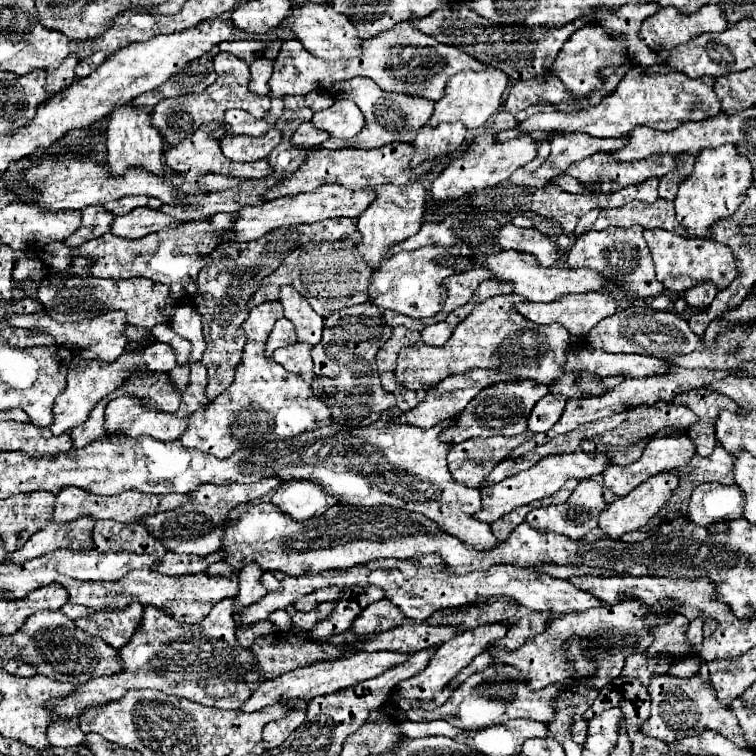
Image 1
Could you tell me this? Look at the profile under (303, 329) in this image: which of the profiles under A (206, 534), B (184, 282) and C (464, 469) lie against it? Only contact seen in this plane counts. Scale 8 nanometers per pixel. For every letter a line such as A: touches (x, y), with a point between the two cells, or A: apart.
A: apart
B: apart
C: apart

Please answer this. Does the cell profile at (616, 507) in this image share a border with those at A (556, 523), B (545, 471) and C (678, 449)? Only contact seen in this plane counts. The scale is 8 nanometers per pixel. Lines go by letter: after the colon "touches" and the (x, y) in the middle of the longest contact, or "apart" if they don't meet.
A: touches (601, 514)
B: apart
C: touches (646, 481)

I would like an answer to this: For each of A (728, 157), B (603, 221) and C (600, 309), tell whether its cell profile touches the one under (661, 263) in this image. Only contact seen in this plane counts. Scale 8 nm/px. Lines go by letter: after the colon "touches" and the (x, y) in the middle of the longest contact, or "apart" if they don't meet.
A: touches (695, 238)
B: touches (664, 229)
C: apart

